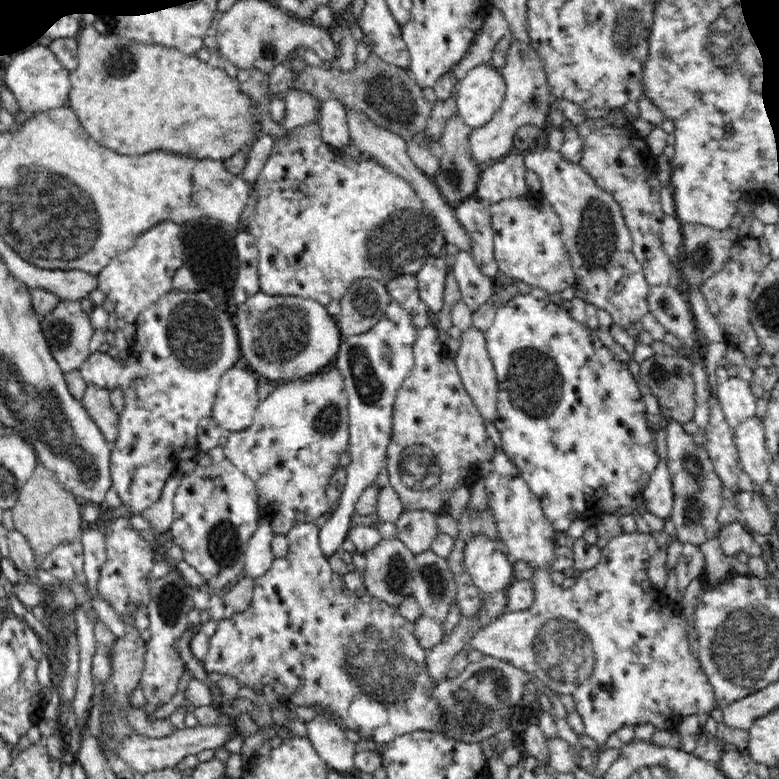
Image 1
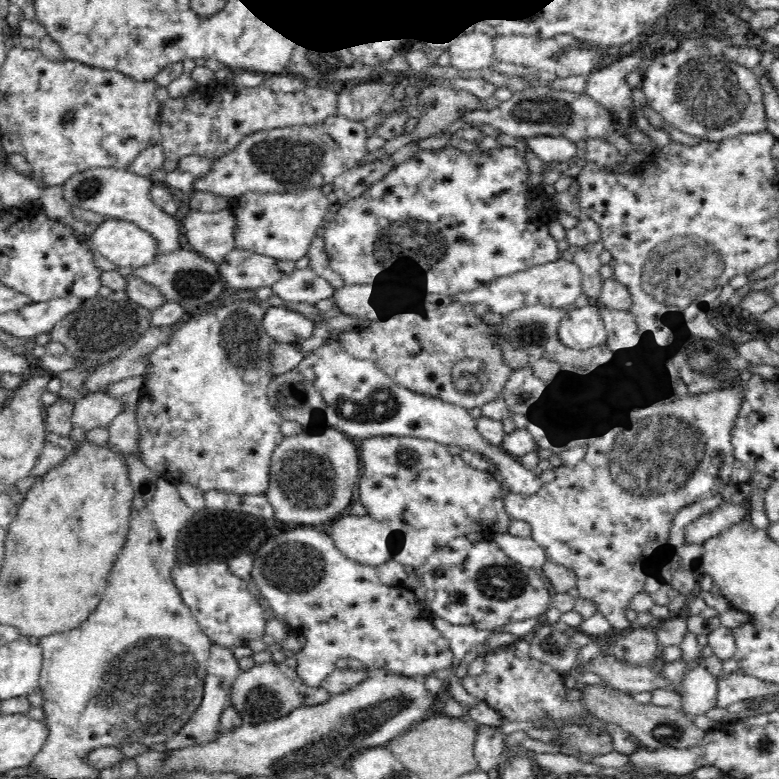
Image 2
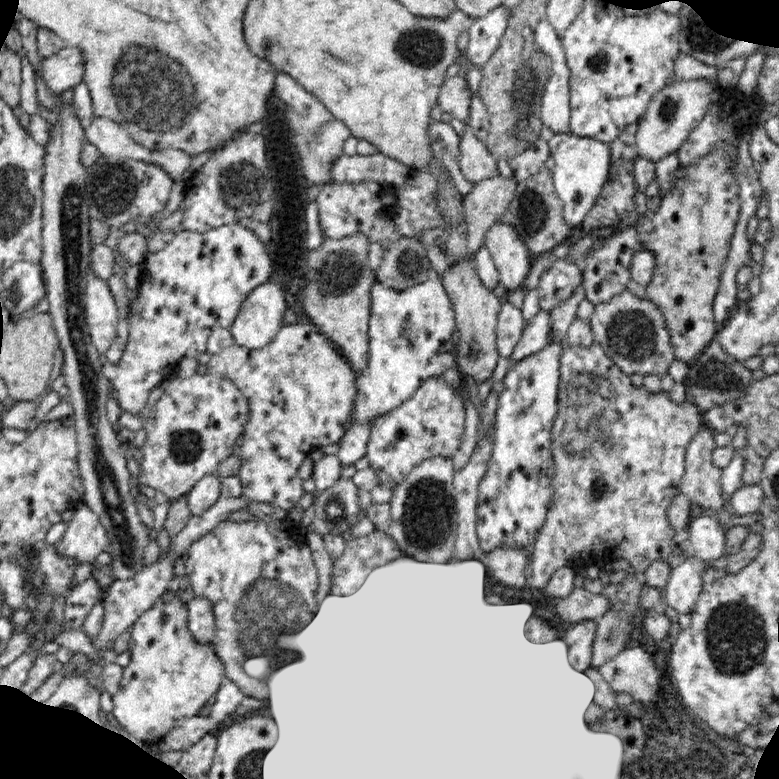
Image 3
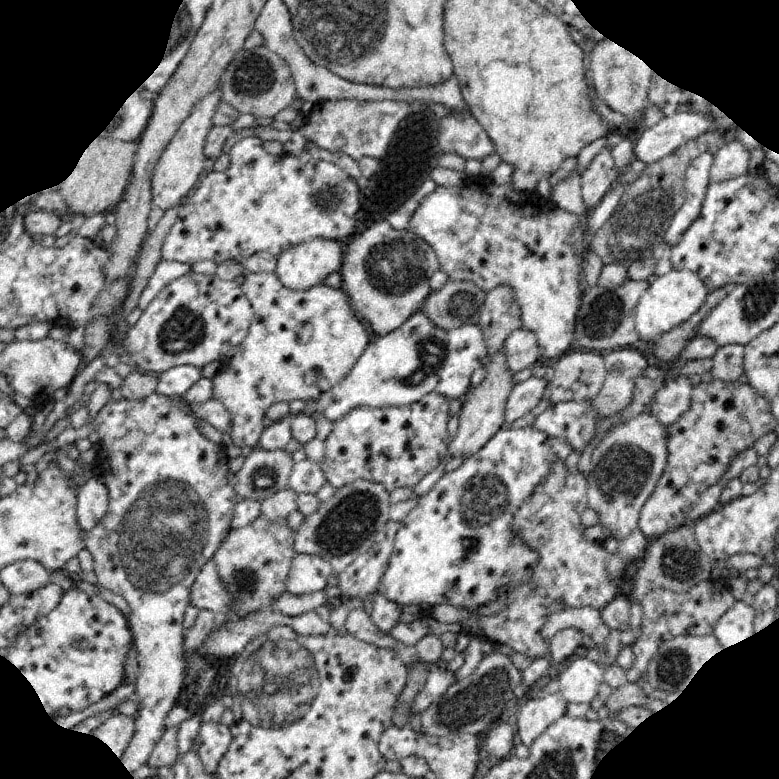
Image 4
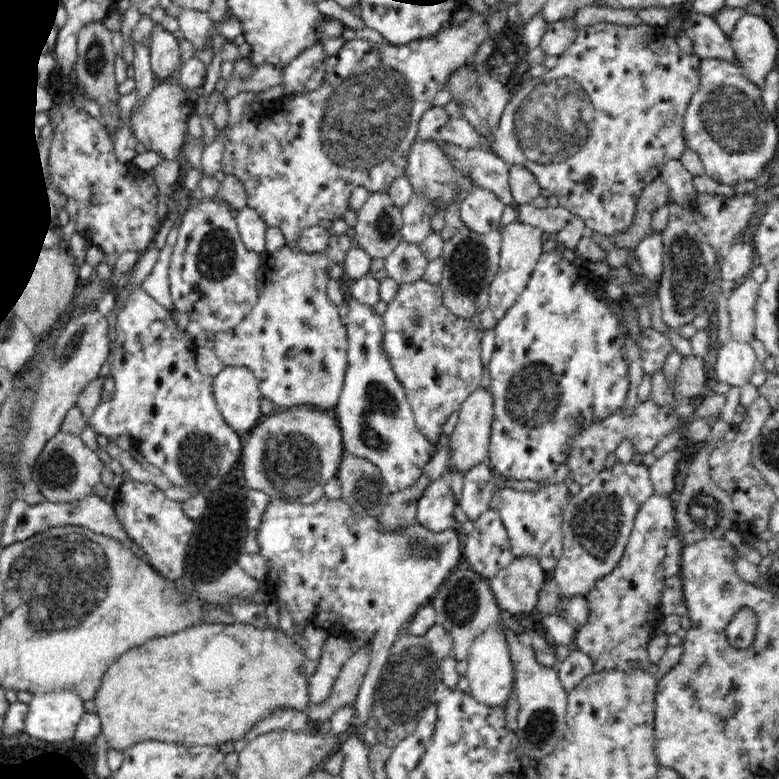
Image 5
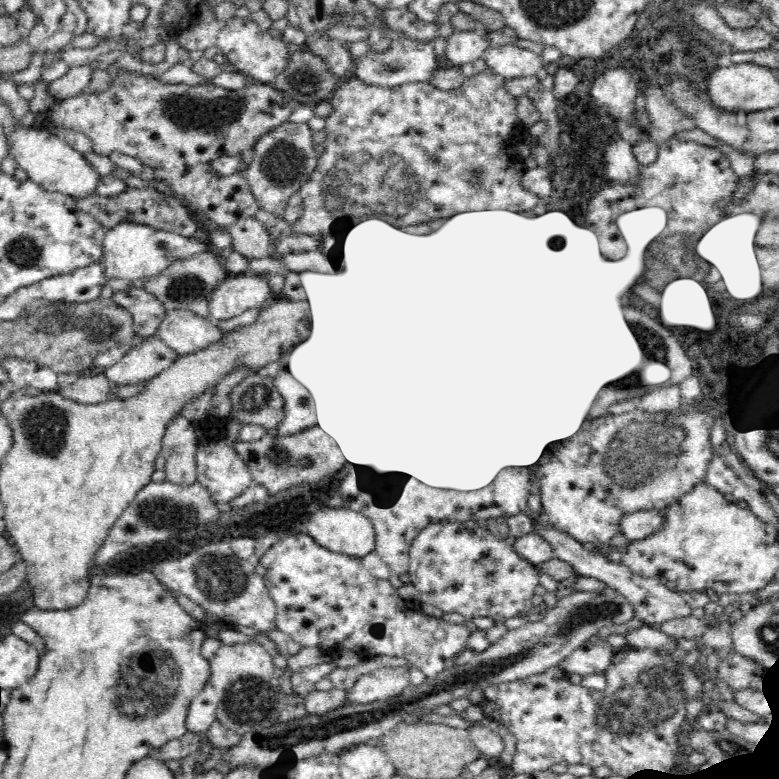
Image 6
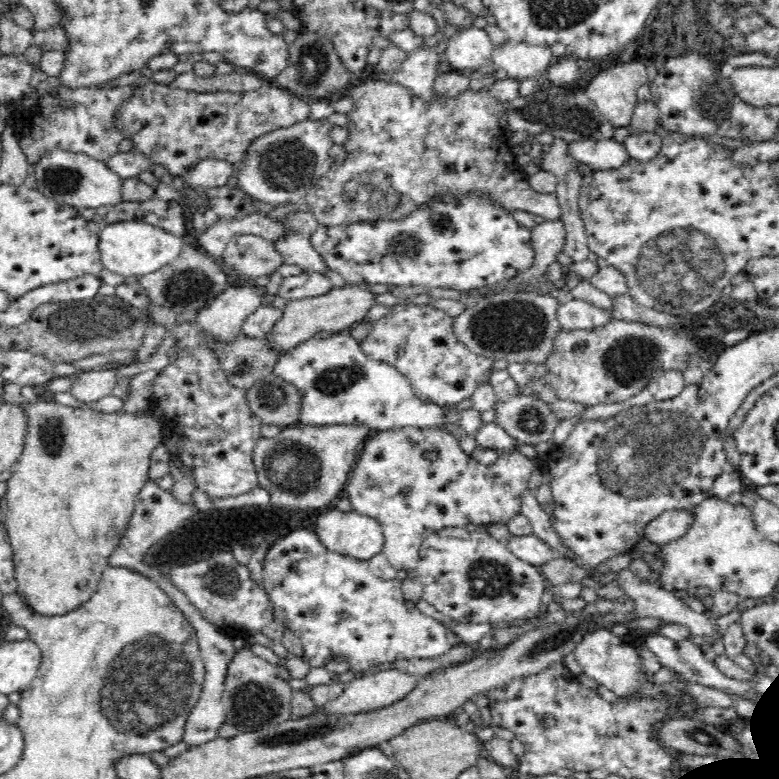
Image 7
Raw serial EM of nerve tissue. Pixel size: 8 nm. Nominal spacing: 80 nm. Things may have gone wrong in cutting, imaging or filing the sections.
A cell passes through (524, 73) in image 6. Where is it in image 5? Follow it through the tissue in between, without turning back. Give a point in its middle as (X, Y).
(740, 303)

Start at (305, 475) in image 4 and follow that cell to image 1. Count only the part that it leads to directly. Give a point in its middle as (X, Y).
(416, 530)

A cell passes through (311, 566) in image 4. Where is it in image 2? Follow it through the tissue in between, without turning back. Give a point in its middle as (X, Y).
(584, 328)

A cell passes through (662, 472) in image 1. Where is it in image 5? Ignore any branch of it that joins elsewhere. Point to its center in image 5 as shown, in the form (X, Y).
(649, 250)

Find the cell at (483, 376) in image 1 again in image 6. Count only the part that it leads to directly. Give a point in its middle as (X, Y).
(74, 469)

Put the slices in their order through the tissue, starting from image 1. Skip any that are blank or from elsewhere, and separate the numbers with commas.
1, 2, 5, 4, 7, 3, 6

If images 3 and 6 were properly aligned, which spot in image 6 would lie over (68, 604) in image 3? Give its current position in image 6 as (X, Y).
(667, 659)

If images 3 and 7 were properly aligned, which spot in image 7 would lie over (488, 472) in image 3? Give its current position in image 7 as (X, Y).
(449, 276)

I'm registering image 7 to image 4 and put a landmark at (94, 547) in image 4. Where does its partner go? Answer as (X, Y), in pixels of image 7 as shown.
(707, 495)

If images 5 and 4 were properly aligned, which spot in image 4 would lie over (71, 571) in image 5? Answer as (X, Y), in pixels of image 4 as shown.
(341, 27)

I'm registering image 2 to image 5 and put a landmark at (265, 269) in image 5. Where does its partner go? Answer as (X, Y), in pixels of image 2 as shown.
(489, 530)

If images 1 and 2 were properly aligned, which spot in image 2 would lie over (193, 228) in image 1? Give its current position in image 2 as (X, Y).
(191, 548)

